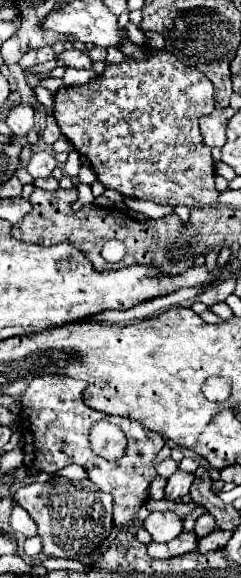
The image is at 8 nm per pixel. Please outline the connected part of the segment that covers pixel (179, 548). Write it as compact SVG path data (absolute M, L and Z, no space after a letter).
M182 532L178 534L174 540L166 542L166 544L158 544L158 542L150 542L148 544L148 554L152 558L158 560L166 560L166 558L174 558L174 556L182 556L188 554L192 550L196 550L196 534L194 532Z

